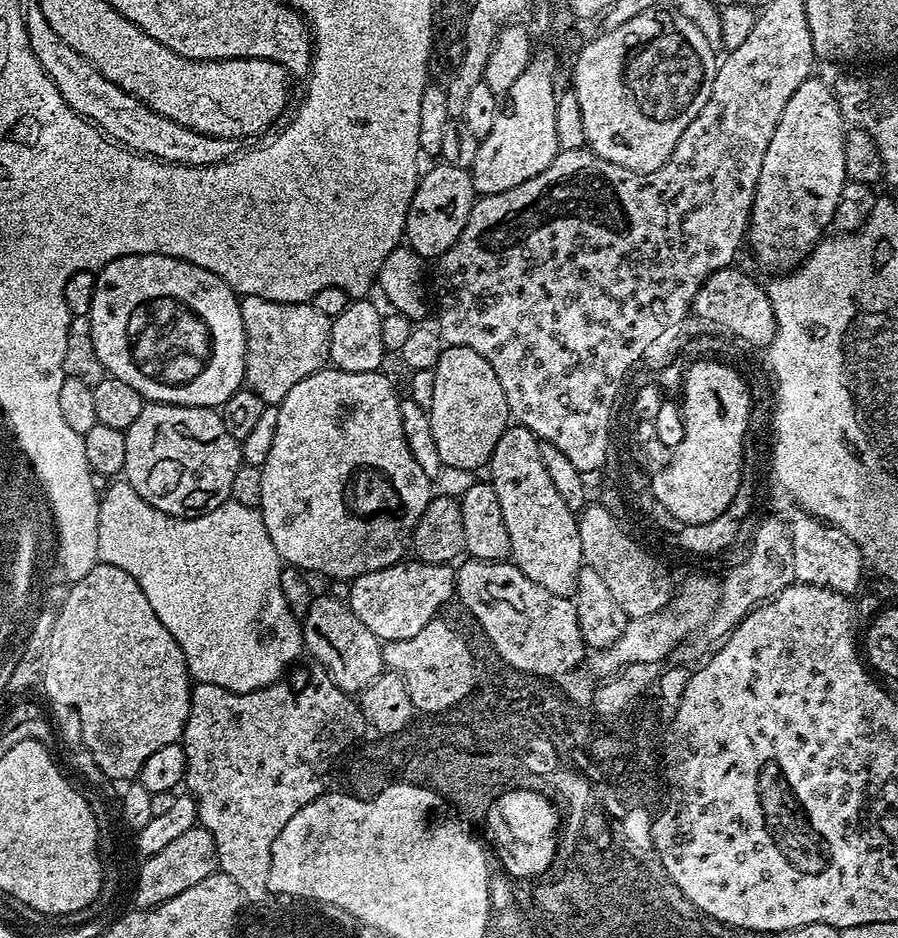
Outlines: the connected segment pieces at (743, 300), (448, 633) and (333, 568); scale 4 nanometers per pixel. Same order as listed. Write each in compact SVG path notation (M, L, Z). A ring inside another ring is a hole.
M729 266L710 274L700 284L698 294L692 303L692 312L702 317L705 325L717 324L729 337L737 336L752 348L767 349L776 329L776 319L772 304L763 283L759 284L752 276L747 276L737 266Z
M443 618L432 620L414 638L393 640L383 645L384 666L387 671L397 672L403 681L408 680L406 694L412 693L413 700L424 708L444 708L460 699L467 692L471 680L469 659L473 649L447 624Z
M325 366L314 374L302 378L302 382L298 382L298 386L293 386L290 394L286 394L286 398L278 406L278 426L274 430L274 446L270 446L270 454L266 454L266 462L260 468L262 502L258 511L266 526L266 534L270 534L270 542L274 542L274 550L278 550L281 561L301 573L317 572L328 580L351 582L362 574L382 570L397 563L405 555L403 552L406 552L406 545L418 518L422 518L422 510L426 510L426 506L432 501L433 481L426 474L422 474L422 466L414 462L414 454L410 454L410 446L406 446L406 434L402 434L401 397L396 396L395 386L384 375L383 371L347 372L341 368Z

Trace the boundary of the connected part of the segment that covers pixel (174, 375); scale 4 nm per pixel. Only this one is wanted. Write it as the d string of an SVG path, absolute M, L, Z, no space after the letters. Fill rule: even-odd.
M151 252L145 256L119 256L99 269L96 278L96 289L92 305L87 314L92 331L94 350L102 362L105 373L111 379L126 382L126 386L134 386L145 401L158 404L185 404L191 408L219 409L234 393L241 391L244 384L244 327L240 314L240 301L237 293L220 276L210 270L202 270L202 266L194 266L188 260L180 260L177 256L163 256L161 252Z

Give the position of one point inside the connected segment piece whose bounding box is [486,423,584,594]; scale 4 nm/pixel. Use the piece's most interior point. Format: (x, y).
(543, 543)

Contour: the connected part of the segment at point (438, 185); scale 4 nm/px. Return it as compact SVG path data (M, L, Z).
M443 162L437 163L437 165L437 168L432 168L425 176L423 173L419 177L416 189L412 195L412 201L408 207L406 226L404 227L407 247L423 258L429 258L429 256L438 258L442 254L446 254L446 250L450 250L450 246L454 246L454 242L458 242L462 230L466 230L466 222L470 218L470 210L478 199L478 193L476 193L472 185L472 174L469 169L450 166Z

